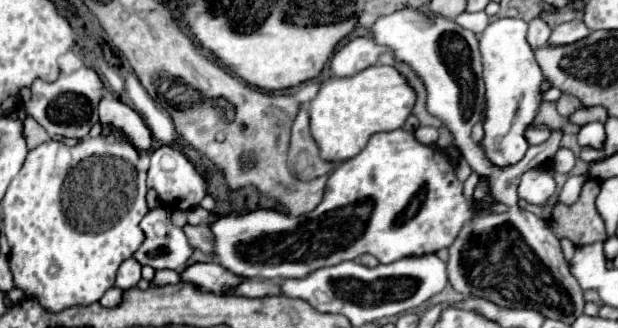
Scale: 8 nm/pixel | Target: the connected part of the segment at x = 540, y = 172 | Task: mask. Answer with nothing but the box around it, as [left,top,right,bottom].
[518,164,556,206]

